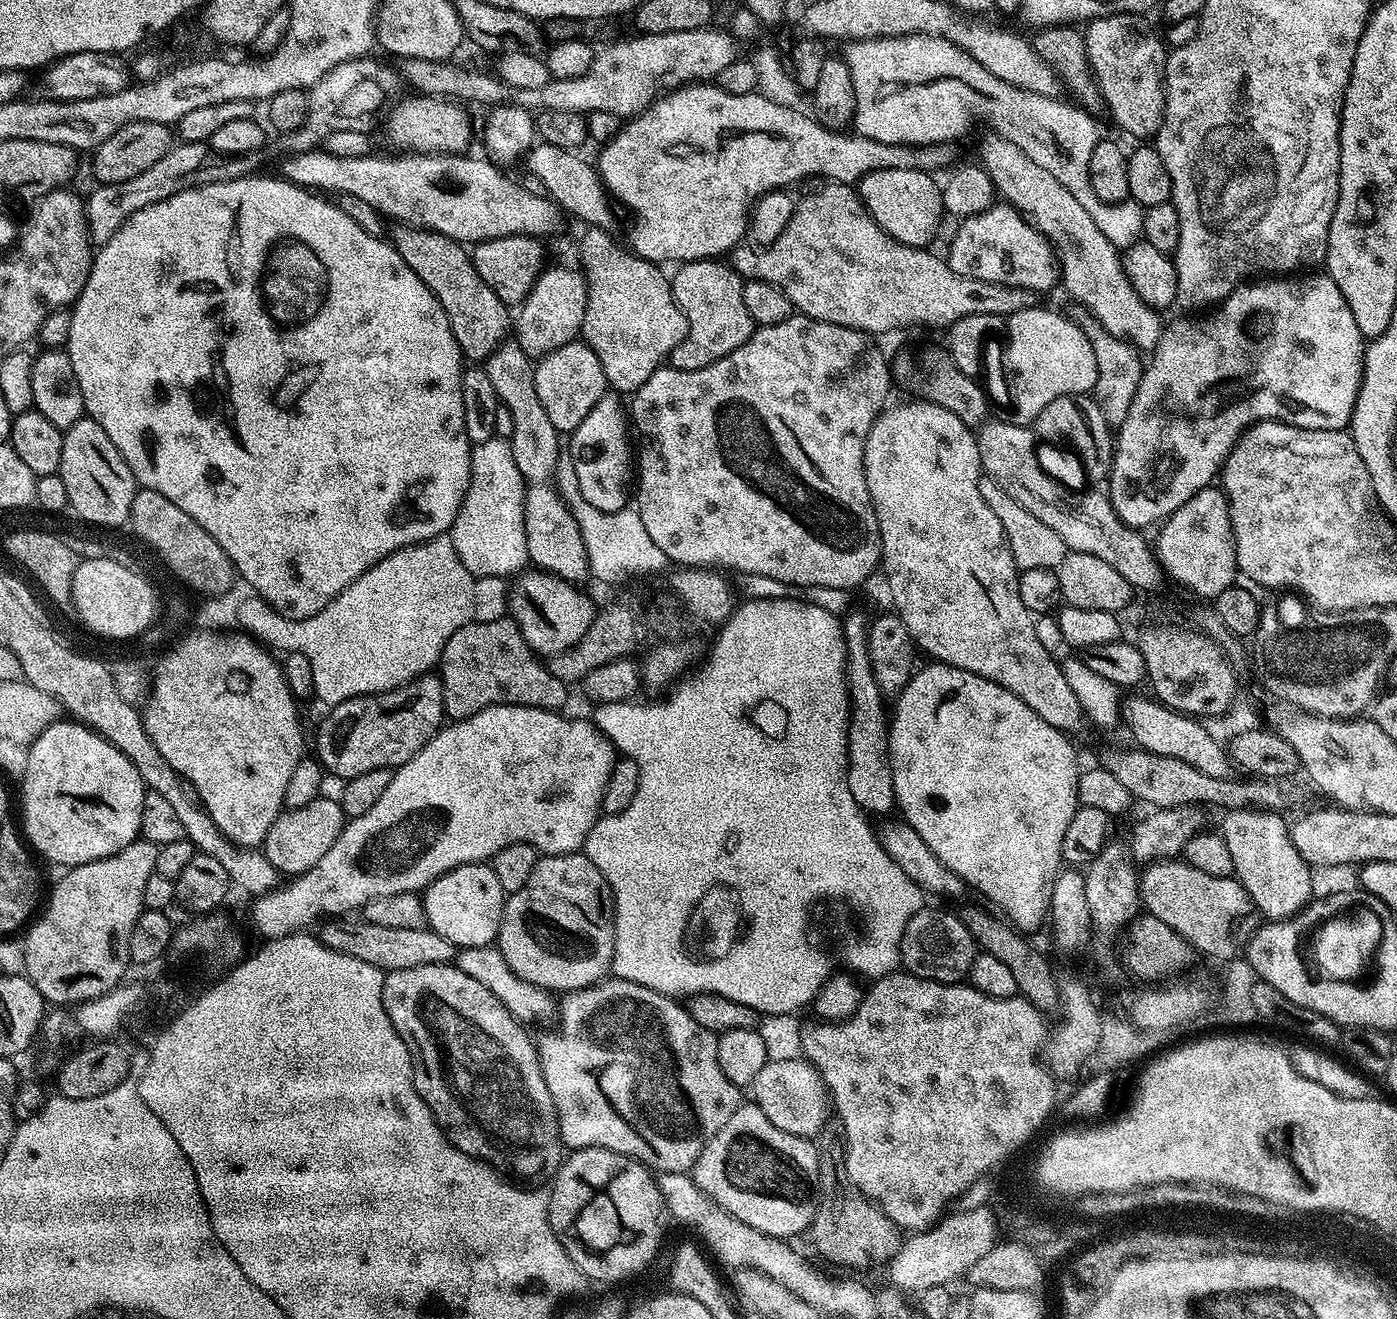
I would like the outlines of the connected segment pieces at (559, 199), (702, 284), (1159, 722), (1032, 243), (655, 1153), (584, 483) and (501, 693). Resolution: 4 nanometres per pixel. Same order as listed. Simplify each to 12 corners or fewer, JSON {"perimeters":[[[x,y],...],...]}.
{"perimeters":[[[536,142],[526,171],[557,209],[611,229],[610,193],[571,148]],[[690,260],[671,273],[688,333],[680,372],[726,358],[754,331],[731,263]],[[1132,696],[1123,727],[1141,749],[1229,779],[1225,745],[1195,715]],[[1011,204],[965,216],[946,251],[966,278],[1047,294],[1048,239]],[[605,978],[539,1041],[560,1136],[688,1172],[739,1110],[717,1033]],[[605,394],[570,433],[586,502],[629,507],[634,448],[619,395]],[[508,614],[440,655],[452,722],[499,704],[560,710],[569,685]]]}

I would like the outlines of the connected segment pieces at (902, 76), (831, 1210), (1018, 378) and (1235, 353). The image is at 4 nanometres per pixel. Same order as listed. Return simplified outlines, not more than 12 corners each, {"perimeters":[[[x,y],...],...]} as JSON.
{"perimeters":[[[926,34],[847,45],[855,135],[951,145],[985,116],[1117,250],[1144,209],[1090,186],[1092,116]],[[846,1126],[815,1136],[816,1252],[850,1268],[887,1265],[902,1230],[846,1174]],[[1045,306],[1007,317],[1011,423],[1098,382],[1094,346]],[[1331,276],[1163,329],[1106,492],[1148,530],[1260,420],[1349,427],[1366,338]]]}

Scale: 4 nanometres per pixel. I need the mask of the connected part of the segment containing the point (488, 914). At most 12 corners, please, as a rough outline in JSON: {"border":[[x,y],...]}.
{"border":[[488,862],[422,892],[427,927],[457,949],[499,937],[505,899]]}

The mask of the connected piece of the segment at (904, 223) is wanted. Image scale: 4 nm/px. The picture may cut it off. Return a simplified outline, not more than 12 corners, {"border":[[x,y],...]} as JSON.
{"border":[[874,170],[860,201],[906,246],[928,248],[946,216],[918,170]]}

